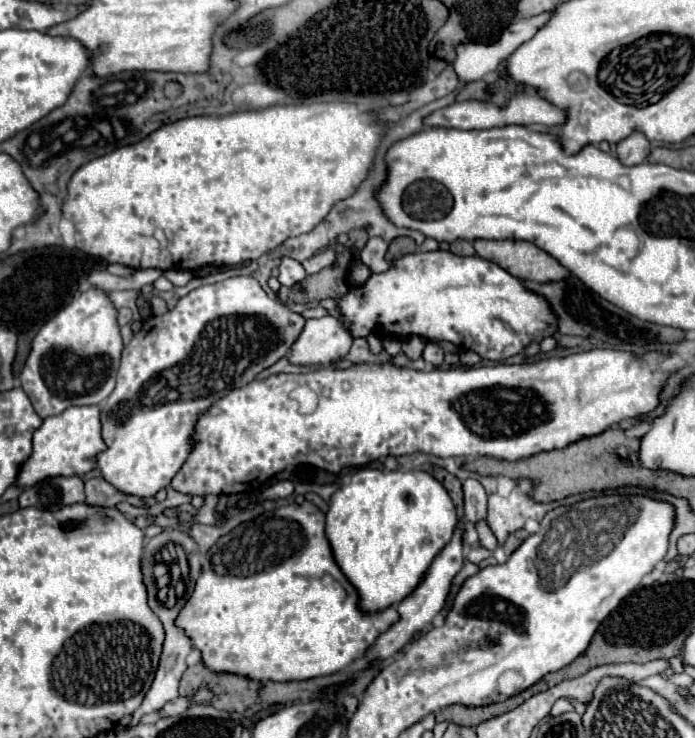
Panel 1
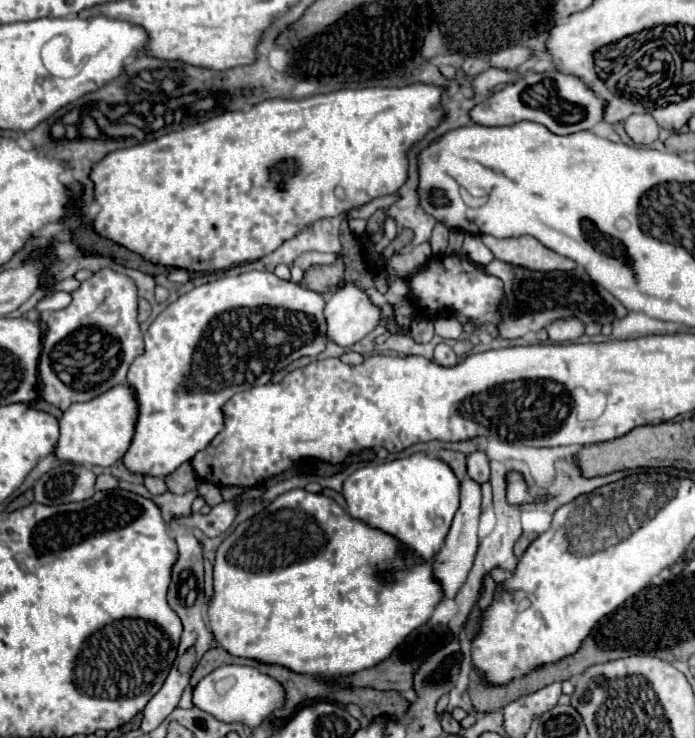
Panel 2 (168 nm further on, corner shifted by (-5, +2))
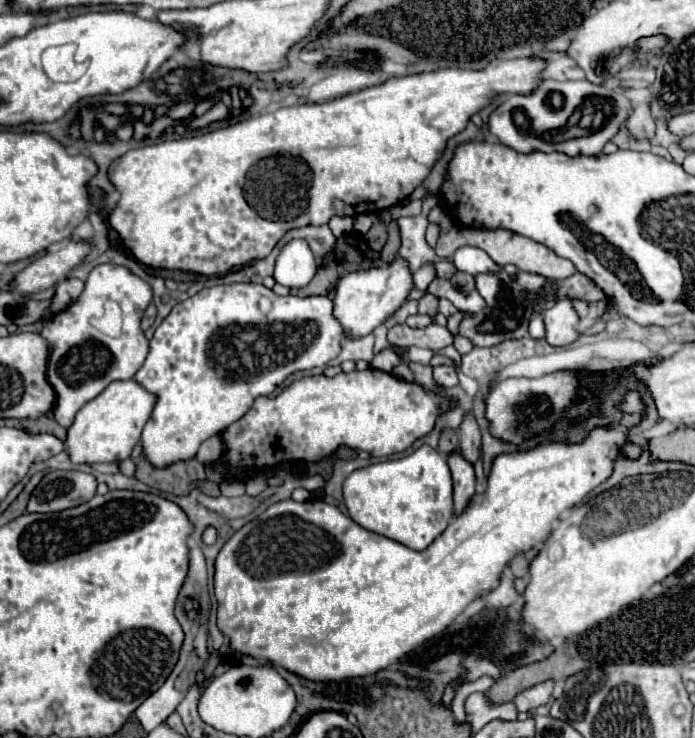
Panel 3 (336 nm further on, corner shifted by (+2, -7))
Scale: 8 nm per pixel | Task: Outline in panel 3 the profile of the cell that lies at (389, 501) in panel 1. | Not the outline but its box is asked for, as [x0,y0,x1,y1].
[343,444,453,550]

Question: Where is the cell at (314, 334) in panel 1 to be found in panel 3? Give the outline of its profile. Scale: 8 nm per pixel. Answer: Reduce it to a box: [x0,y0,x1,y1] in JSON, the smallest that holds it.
[333,256,415,336]

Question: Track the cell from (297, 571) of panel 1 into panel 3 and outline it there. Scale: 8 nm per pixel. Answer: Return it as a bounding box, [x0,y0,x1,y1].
[215,390,645,682]

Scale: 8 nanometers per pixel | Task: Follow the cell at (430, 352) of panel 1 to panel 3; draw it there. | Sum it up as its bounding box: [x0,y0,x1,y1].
[433,366,457,388]

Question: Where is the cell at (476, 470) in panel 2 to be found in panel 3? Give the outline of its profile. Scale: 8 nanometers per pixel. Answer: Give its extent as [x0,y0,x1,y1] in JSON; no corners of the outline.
[459,414,481,462]

